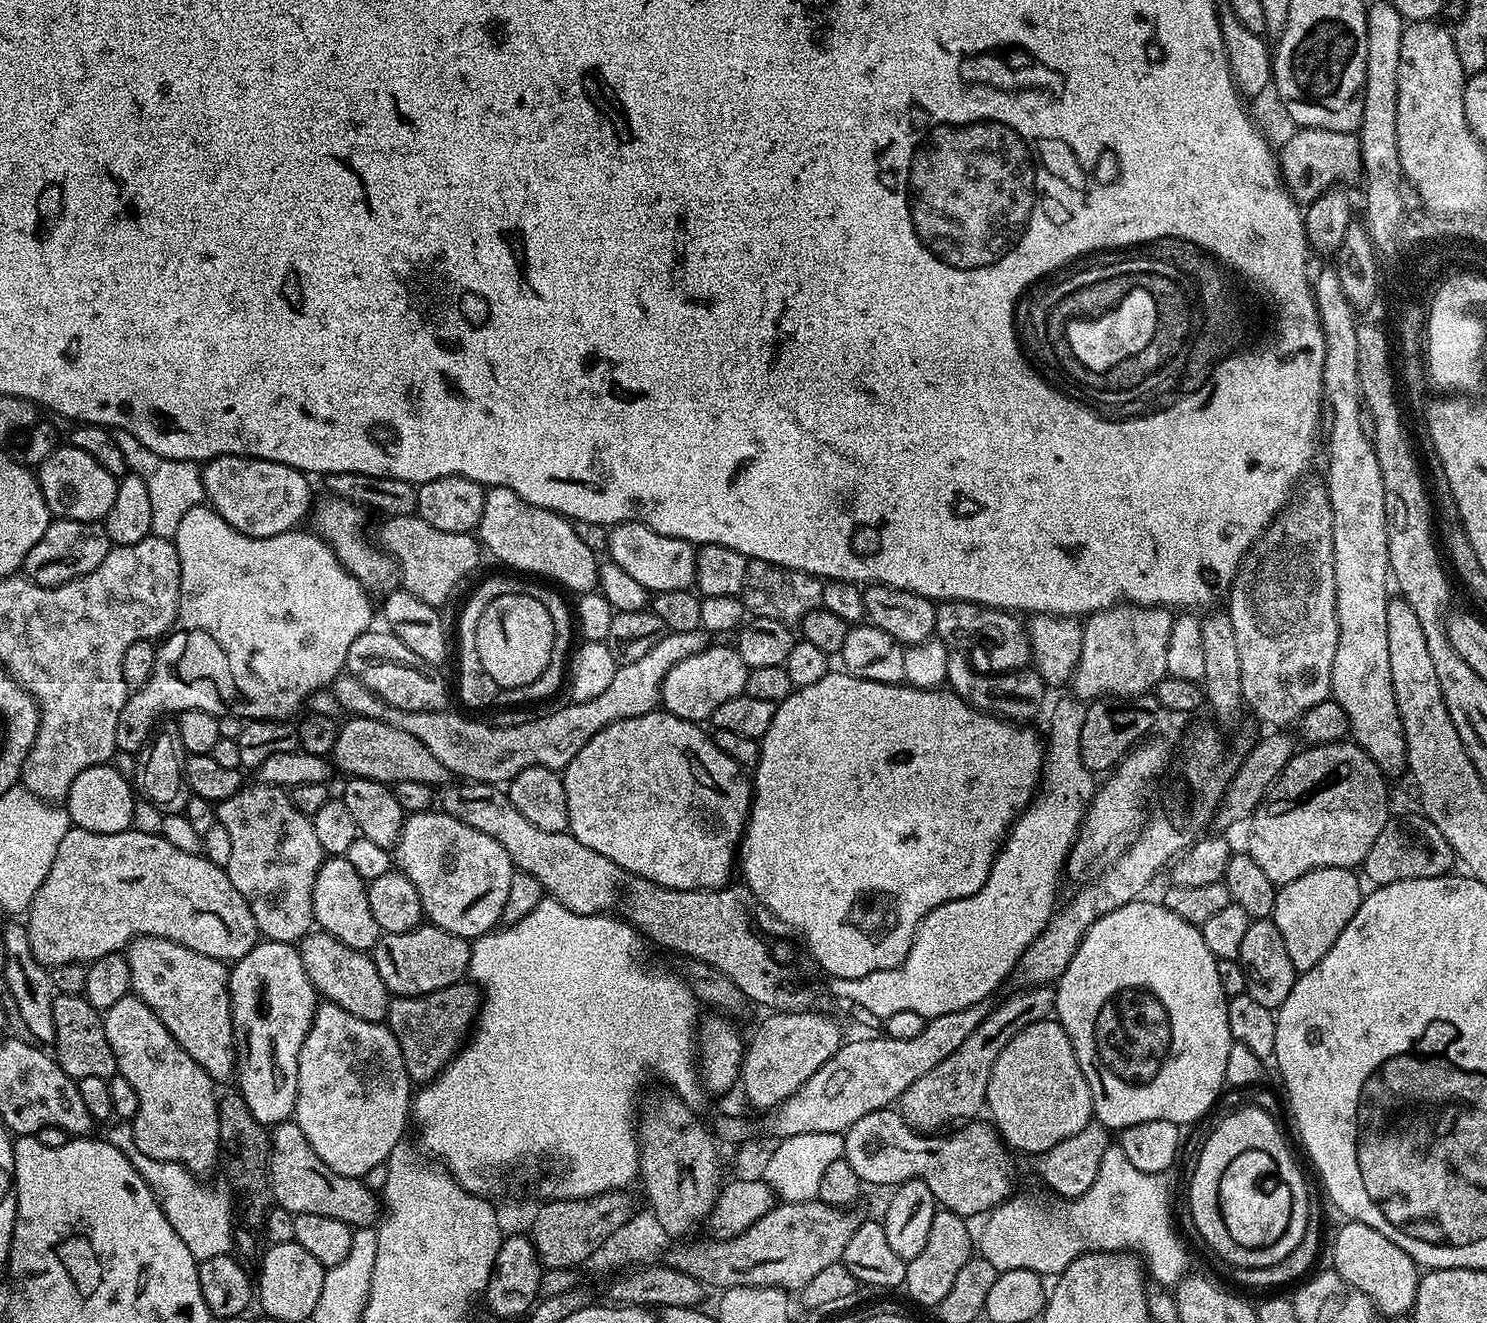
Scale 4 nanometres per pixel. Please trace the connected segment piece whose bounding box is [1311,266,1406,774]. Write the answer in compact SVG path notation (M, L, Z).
M1335 266L1324 268L1320 273L1315 273L1311 281L1312 293L1316 295L1316 303L1320 309L1324 331L1326 333L1326 343L1328 346L1328 358L1324 369L1324 400L1332 407L1332 425L1328 428L1328 497L1330 498L1330 510L1334 518L1334 570L1336 571L1336 613L1338 614L1338 650L1334 650L1334 670L1332 671L1332 694L1331 699L1346 712L1349 720L1348 731L1351 739L1357 746L1380 767L1380 771L1391 774L1405 767L1406 764L1406 742L1404 741L1404 731L1402 722L1398 714L1398 706L1394 702L1394 686L1390 682L1390 642L1386 642L1387 634L1387 606L1390 599L1388 584L1390 588L1390 569L1388 567L1388 535L1386 534L1386 498L1384 497L1384 487L1382 486L1382 466L1378 466L1378 454L1376 445L1372 443L1372 438L1366 437L1361 429L1362 425L1362 401L1360 398L1360 383L1358 382L1358 334L1356 326L1357 317L1354 318L1353 309L1350 307L1348 299L1344 297L1342 290L1342 278L1338 274Z

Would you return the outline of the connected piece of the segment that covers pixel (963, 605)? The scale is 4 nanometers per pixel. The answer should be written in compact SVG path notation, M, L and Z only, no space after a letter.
M965 600L937 603L936 636L949 649L969 652L971 664L984 675L1021 671L1031 663L1032 647L1025 621L1019 615L1006 612L1002 608L987 608L985 604Z

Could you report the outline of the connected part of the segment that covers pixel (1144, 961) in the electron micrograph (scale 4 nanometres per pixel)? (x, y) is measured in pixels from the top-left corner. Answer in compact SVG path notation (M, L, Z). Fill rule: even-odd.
M1148 898L1131 900L1126 906L1115 908L1110 914L1098 918L1098 922L1094 922L1094 926L1088 928L1074 958L1070 958L1070 966L1066 966L1066 970L1060 975L1055 985L1054 1016L1064 1027L1064 1033L1070 1038L1072 1049L1078 1058L1078 1066L1090 1086L1093 1117L1107 1129L1121 1130L1155 1119L1165 1119L1166 1122L1186 1126L1194 1123L1195 1120L1202 1119L1211 1110L1212 1103L1219 1098L1220 1091L1225 1090L1226 1060L1229 1057L1233 1038L1230 1034L1228 1017L1230 997L1222 990L1222 982L1218 982L1216 961L1216 956L1210 954L1206 942L1202 942L1202 934L1197 925L1178 918L1178 914L1170 914L1170 910L1166 910L1163 903L1151 904Z

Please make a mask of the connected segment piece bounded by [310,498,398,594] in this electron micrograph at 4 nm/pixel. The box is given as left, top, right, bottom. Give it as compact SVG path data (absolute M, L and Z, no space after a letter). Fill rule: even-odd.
M327 498L315 505L310 520L313 520L316 535L332 547L334 554L342 562L342 566L369 593L387 594L397 587L398 565L387 551L375 552L368 536L364 533L365 509L358 504L352 504L349 500L337 500Z

